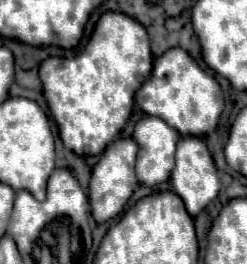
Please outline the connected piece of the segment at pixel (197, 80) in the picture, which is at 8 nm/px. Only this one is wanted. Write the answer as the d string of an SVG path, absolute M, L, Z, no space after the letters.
M169 48L155 58L149 80L137 90L135 102L149 116L161 116L167 124L173 124L183 136L205 136L215 130L221 110L223 92L213 76L203 72L197 62L183 48Z

